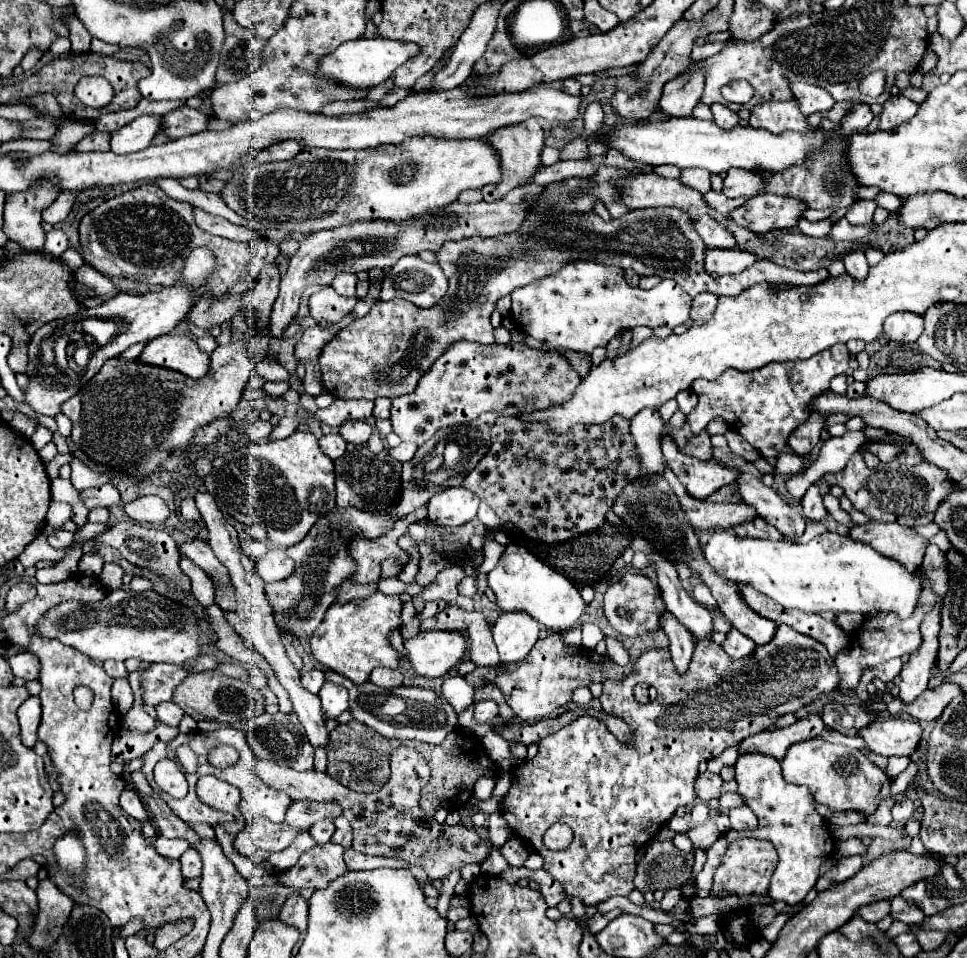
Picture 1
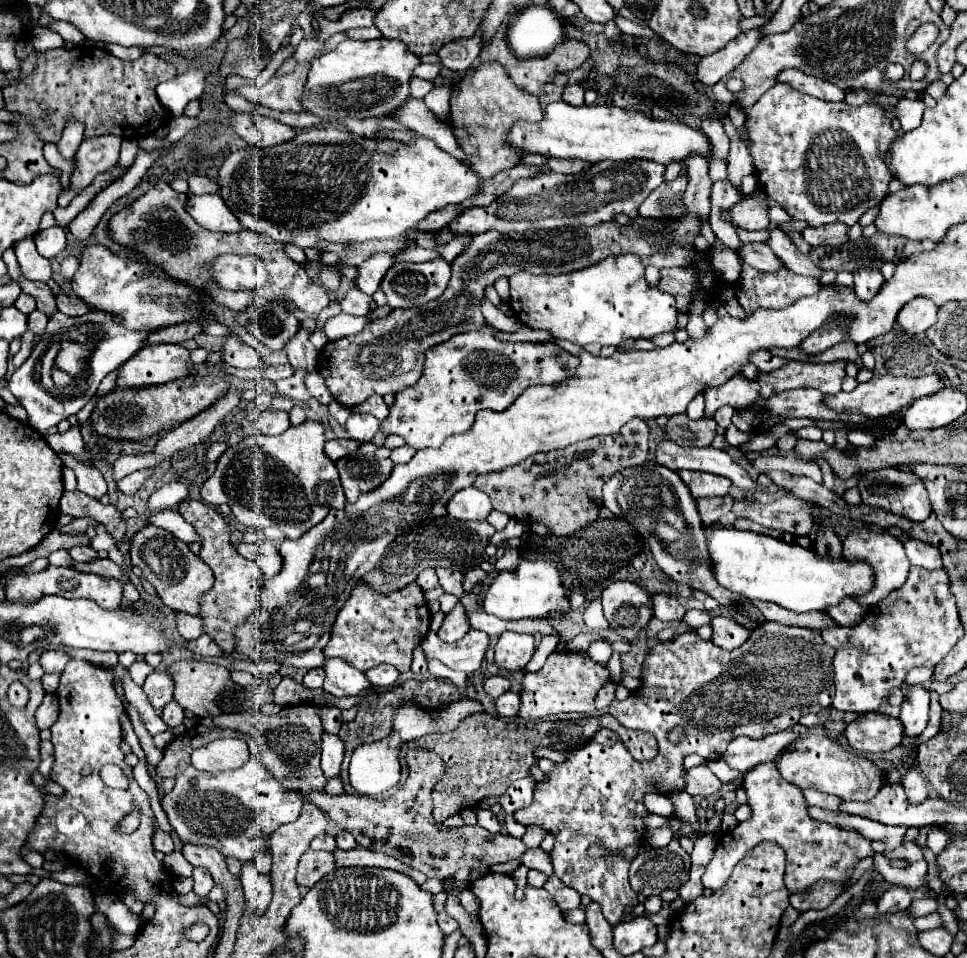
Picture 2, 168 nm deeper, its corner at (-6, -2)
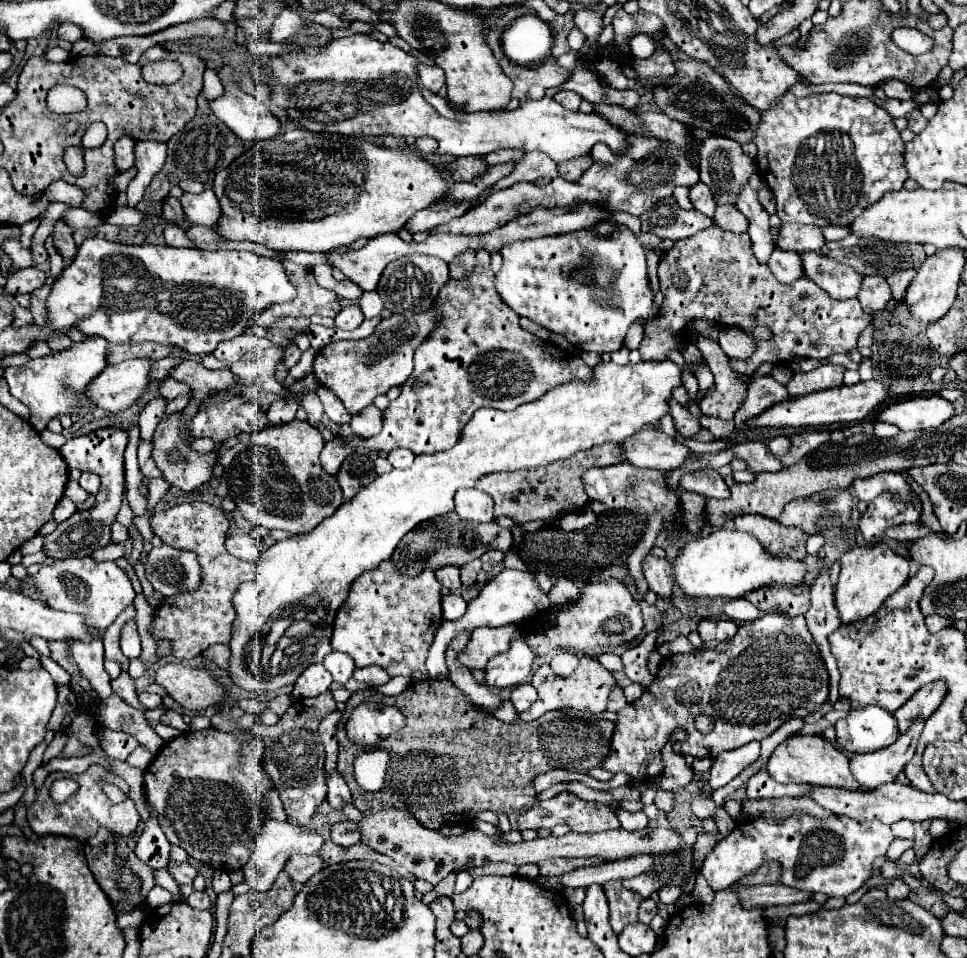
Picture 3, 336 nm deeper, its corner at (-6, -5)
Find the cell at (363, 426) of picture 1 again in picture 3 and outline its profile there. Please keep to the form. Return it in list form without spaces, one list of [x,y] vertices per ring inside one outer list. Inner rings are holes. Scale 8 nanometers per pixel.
[[[368,405],[366,409],[362,409],[362,413],[352,415],[350,427],[358,437],[374,437],[382,429],[382,411],[376,405]]]

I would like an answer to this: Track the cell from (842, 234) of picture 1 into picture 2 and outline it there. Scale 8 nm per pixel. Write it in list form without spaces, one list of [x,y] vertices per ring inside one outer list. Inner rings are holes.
[[[836,222],[836,224],[830,224],[830,226],[818,226],[818,228],[808,226],[806,230],[802,230],[802,238],[810,246],[818,246],[818,244],[842,246],[850,240],[848,230],[850,230],[850,226],[842,226],[842,222]]]

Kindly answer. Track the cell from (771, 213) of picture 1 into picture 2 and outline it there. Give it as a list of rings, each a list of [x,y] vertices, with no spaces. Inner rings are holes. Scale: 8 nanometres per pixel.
[[[746,198],[738,202],[736,206],[732,206],[730,214],[732,214],[734,224],[744,230],[766,230],[770,224],[766,200]]]

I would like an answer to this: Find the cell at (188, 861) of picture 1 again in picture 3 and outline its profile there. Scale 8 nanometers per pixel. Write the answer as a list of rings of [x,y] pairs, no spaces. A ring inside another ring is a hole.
[[[194,891],[194,893],[186,899],[186,903],[188,903],[192,909],[198,909],[198,911],[202,911],[202,909],[210,909],[210,897],[208,897],[208,893]]]

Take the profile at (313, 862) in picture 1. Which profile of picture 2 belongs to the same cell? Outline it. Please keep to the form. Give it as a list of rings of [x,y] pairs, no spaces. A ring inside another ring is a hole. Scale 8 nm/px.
[[[308,850],[308,852],[302,854],[302,858],[300,858],[296,882],[298,882],[298,886],[312,888],[316,882],[320,882],[320,880],[322,880],[326,874],[330,874],[332,870],[334,870],[334,856],[332,856],[330,852]]]

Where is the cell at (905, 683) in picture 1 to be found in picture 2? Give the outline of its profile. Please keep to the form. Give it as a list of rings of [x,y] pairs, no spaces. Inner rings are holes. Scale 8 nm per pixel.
[[[912,684],[908,686],[908,692],[904,694],[902,700],[902,710],[900,710],[900,722],[904,724],[904,734],[906,738],[922,734],[922,730],[928,724],[928,702],[930,702],[930,692],[920,686]]]

